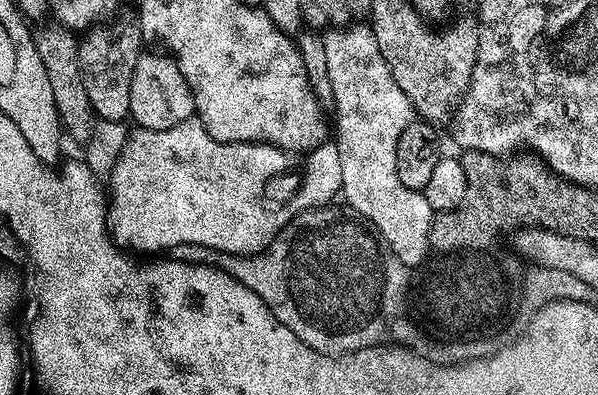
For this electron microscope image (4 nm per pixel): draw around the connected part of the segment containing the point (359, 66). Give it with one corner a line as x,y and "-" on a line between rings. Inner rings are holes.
348,26
343,30
336,30
329,33
324,38
326,50
327,69
330,74
330,81
333,82
334,90
334,113
336,112
336,132
340,135
340,144
338,143
338,154
342,158
342,186
340,191
343,199
350,206
360,208
361,212
365,212
376,224
380,224
380,218
388,218
390,212
390,202
394,204
394,182
396,186
402,186
402,182
398,182
398,166
396,165
396,151
398,150
398,138
402,138
402,130
406,130
406,126
411,124
414,119
412,103
410,98
406,98
406,94
402,94
402,90
398,87
398,82
394,82
394,74
390,74
390,66
386,66
386,58
382,58
382,50
378,50
378,42
372,36
371,27
368,26

